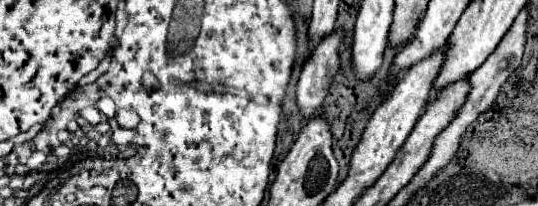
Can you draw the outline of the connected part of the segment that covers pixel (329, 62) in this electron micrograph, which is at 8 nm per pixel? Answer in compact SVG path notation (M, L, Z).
M336 29L330 31L316 45L316 49L312 51L302 69L296 93L304 121L310 119L310 115L316 115L316 111L322 107L330 83L340 69L340 45L342 33Z

